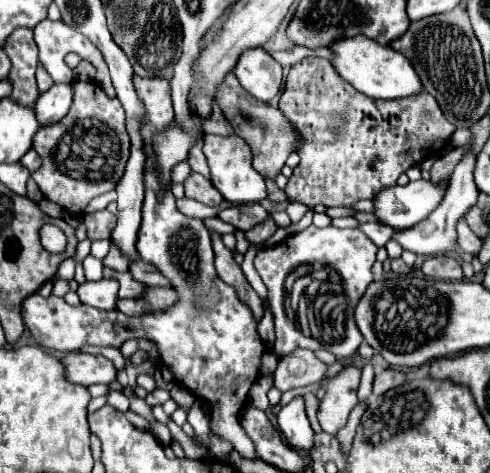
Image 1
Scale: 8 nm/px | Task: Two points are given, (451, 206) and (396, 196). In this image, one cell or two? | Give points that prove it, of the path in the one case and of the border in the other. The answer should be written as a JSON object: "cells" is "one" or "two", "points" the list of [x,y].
{"cells":"two","points":[[403,230],[416,226],[440,205],[450,186],[449,178]]}

